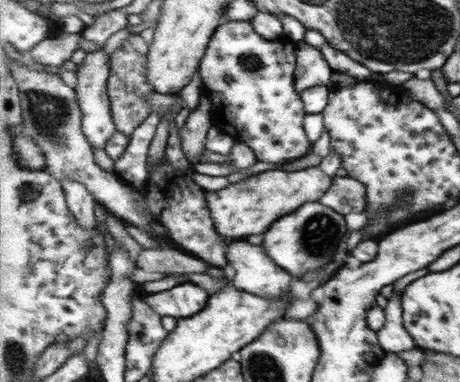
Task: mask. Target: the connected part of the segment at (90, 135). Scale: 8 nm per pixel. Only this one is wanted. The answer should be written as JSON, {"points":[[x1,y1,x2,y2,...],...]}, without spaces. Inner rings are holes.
{"points":[[106,50,88,52,84,63,78,65,77,85,79,104,83,108,83,132,87,135,88,141,93,148,105,149,108,140,116,133,117,127,114,123,111,110,111,99,107,85,111,77,111,63]]}

